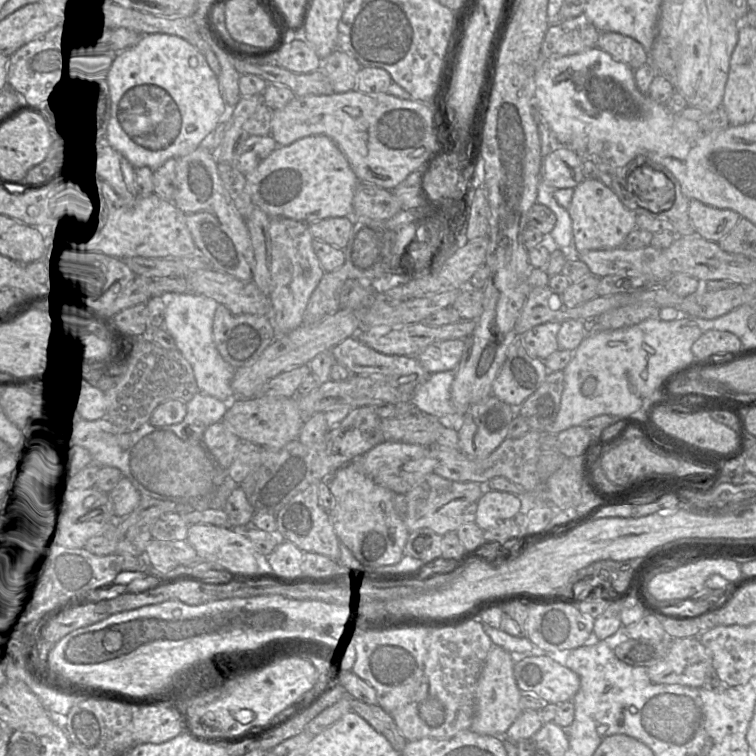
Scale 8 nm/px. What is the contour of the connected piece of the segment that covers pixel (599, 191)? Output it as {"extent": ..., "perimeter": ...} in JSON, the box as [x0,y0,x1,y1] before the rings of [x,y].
{"extent":[568,179,636,253],"perimeter":[[[598,179],[582,180],[574,188],[568,211],[572,221],[575,253],[620,247],[628,234],[636,228],[636,214],[627,209],[614,191]]]}

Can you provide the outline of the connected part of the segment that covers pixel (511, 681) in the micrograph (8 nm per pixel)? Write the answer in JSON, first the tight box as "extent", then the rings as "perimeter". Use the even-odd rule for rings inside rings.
{"extent":[470,645,523,737],"perimeter":[[[492,645],[476,683],[475,713],[470,730],[493,737],[505,737],[506,731],[523,711],[520,707],[521,691],[514,674],[512,655],[500,646]]]}

